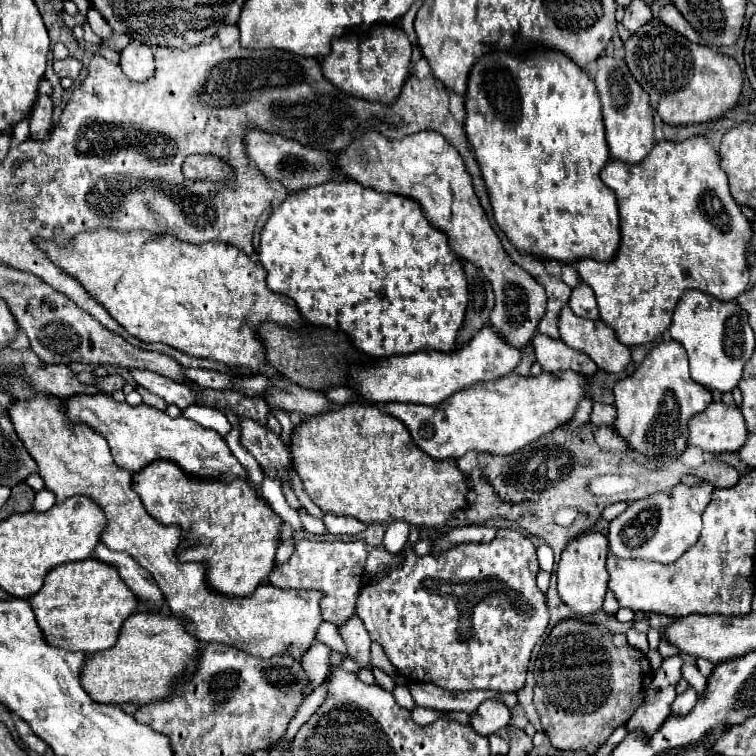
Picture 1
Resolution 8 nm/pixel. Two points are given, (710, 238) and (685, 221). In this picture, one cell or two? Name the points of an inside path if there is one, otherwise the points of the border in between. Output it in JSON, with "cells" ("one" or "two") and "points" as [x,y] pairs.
{"cells":"one","points":[[702,229]]}

